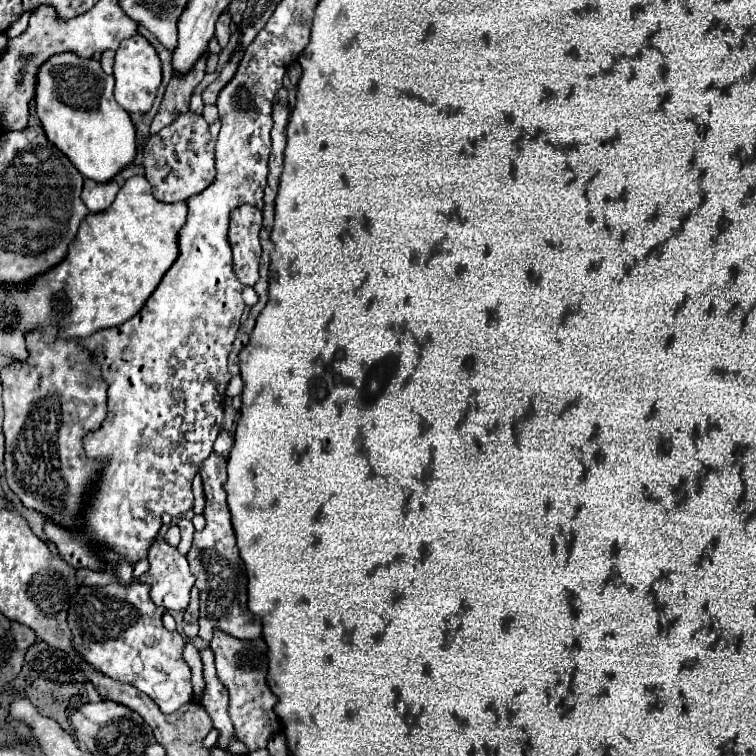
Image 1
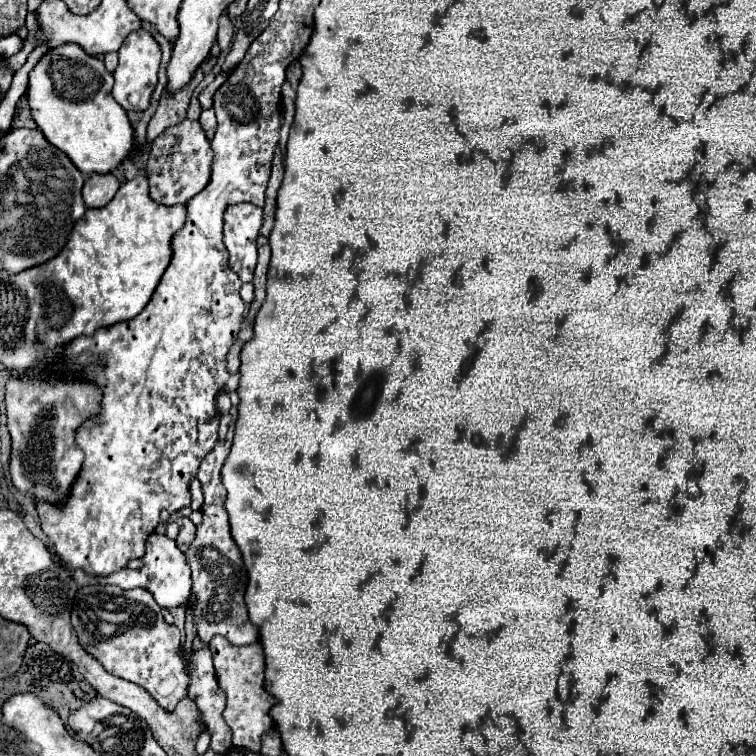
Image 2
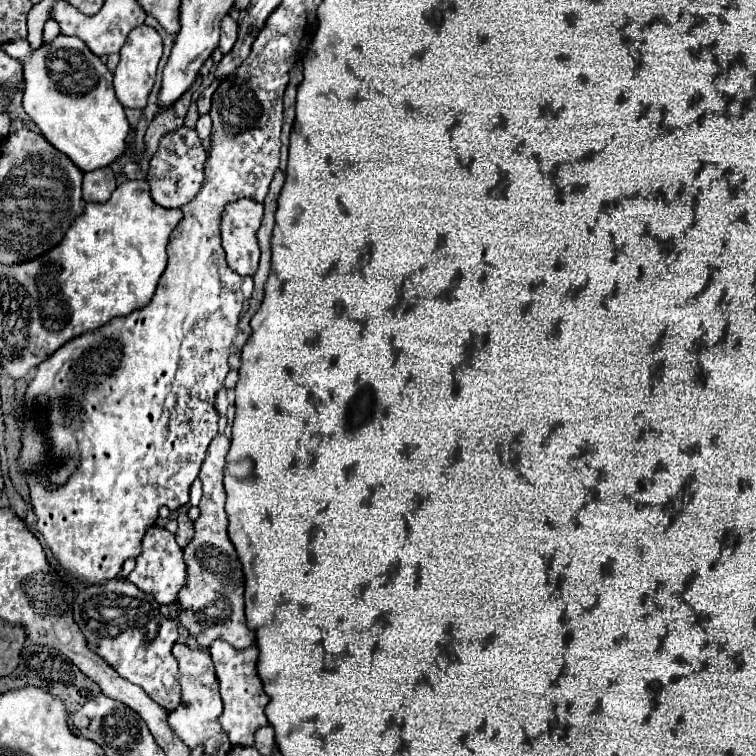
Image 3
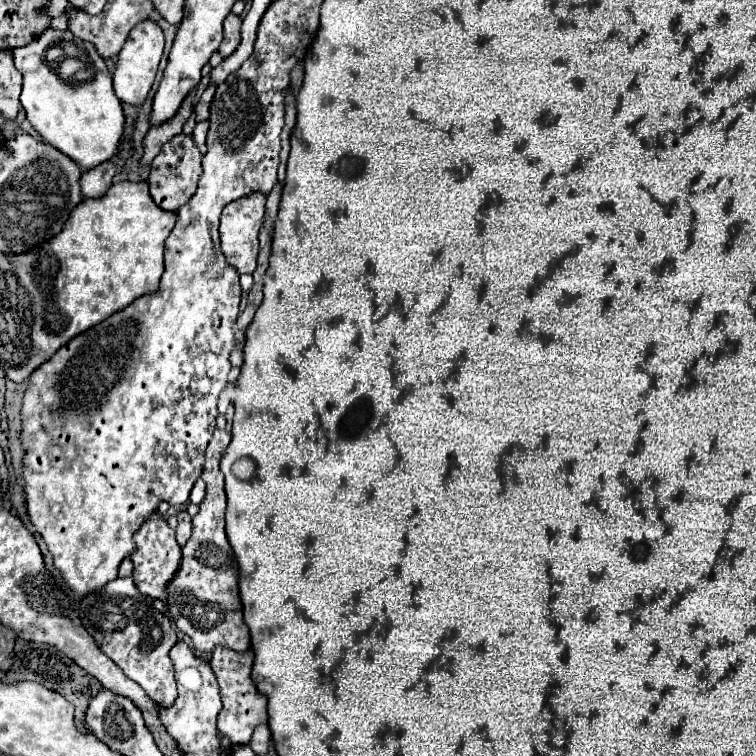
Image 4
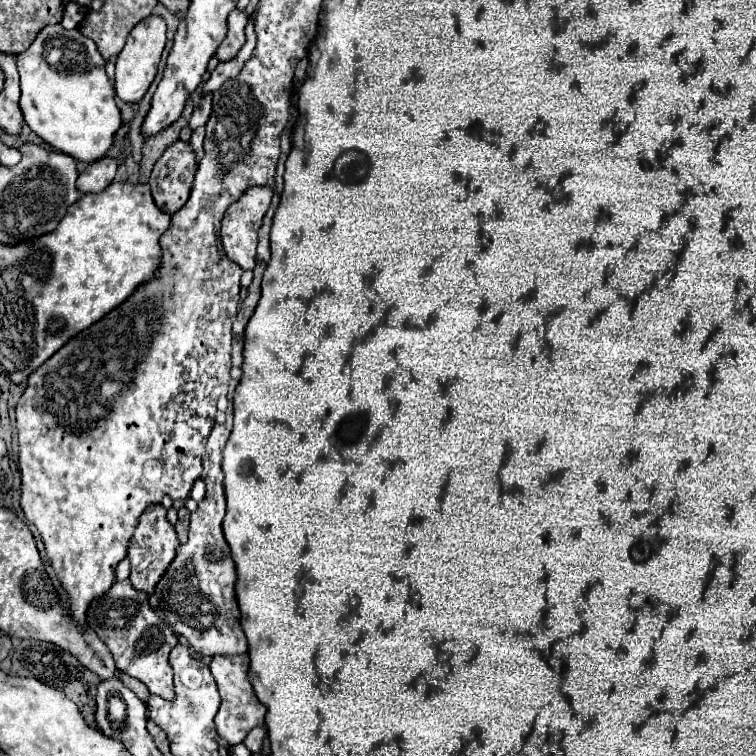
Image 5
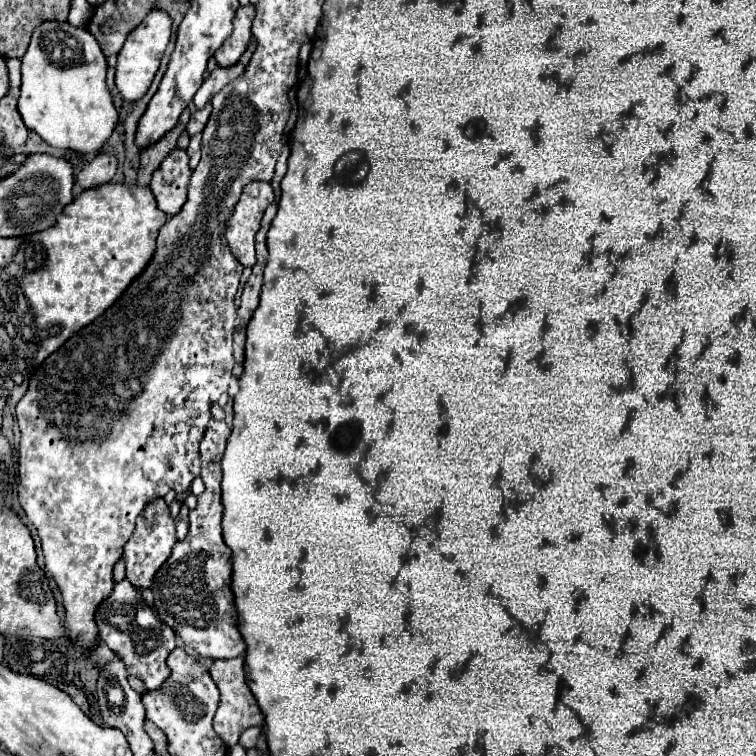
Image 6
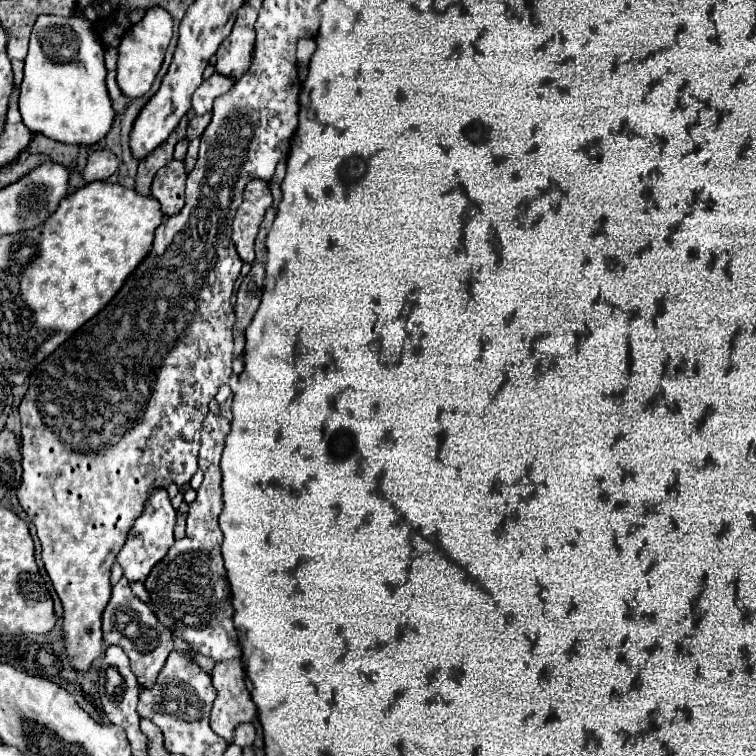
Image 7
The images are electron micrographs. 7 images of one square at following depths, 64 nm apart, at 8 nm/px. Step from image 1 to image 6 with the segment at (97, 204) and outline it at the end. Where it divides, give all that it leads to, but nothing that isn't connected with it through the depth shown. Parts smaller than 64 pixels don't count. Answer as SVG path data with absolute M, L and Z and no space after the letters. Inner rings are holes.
M96 154L78 174L78 184L82 188L92 188L104 182L110 182L116 174L116 158L110 154Z

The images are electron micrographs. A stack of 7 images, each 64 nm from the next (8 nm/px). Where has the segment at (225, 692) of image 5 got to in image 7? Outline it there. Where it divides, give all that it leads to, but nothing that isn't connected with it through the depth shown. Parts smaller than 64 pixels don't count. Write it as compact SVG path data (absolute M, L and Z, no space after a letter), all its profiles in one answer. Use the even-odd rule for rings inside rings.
M218 662L212 670L212 682L218 696L212 706L210 726L226 742L232 742L232 730L240 722L250 722L256 716L256 706L252 708L250 692L244 686L242 662Z

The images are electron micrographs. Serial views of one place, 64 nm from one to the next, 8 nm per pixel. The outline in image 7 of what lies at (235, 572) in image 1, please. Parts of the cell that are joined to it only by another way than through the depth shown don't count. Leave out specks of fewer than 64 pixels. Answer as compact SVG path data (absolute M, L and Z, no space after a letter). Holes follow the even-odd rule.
M212 412L206 414L202 424L202 442L200 442L200 470L204 470L204 482L198 488L198 498L190 504L186 536L174 542L174 546L152 568L152 572L144 582L156 618L166 628L170 628L174 636L180 636L196 652L212 658L214 662L240 658L238 634L232 624L234 610L230 604L230 588L220 554L222 532L218 528L218 516L224 508L220 490L222 482L220 456L224 448L224 436L228 432L230 432L230 422L224 416Z

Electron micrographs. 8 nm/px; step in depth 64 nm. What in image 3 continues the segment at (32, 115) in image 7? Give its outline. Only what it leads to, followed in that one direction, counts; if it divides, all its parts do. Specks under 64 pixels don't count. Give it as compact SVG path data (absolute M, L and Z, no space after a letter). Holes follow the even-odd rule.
M58 34L40 48L30 48L28 40L14 40L2 48L18 60L24 70L24 110L40 128L42 136L64 152L82 170L108 166L124 152L124 138L130 130L124 106L112 88L112 74L106 64L74 36Z

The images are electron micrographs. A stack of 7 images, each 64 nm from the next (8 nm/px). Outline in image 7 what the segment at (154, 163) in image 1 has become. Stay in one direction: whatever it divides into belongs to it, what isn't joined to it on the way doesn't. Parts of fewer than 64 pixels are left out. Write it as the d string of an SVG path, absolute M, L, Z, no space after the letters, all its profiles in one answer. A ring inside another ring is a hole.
M170 160L166 168L160 168L160 172L156 172L156 180L152 182L152 196L162 204L162 212L166 216L178 214L184 206L184 188L184 162Z

